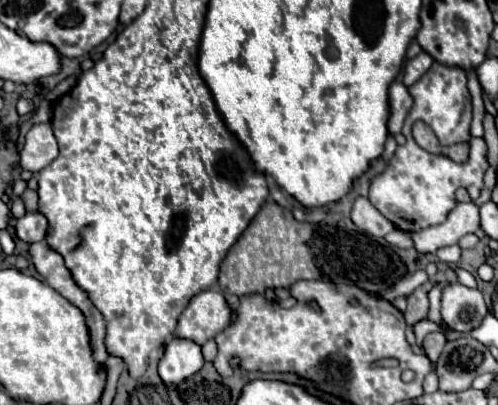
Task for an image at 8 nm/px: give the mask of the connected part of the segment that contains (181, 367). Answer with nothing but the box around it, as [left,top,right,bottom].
[158,339,204,385]

